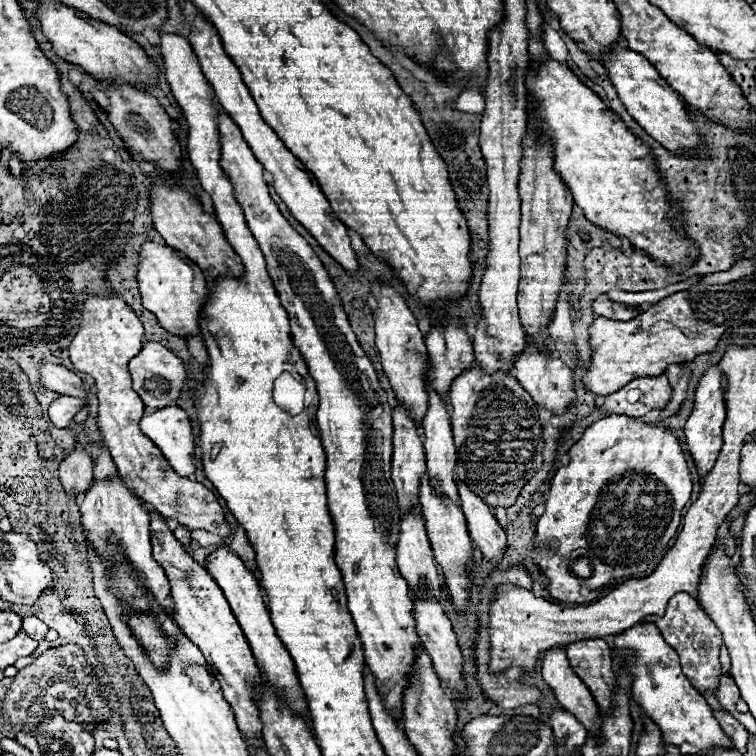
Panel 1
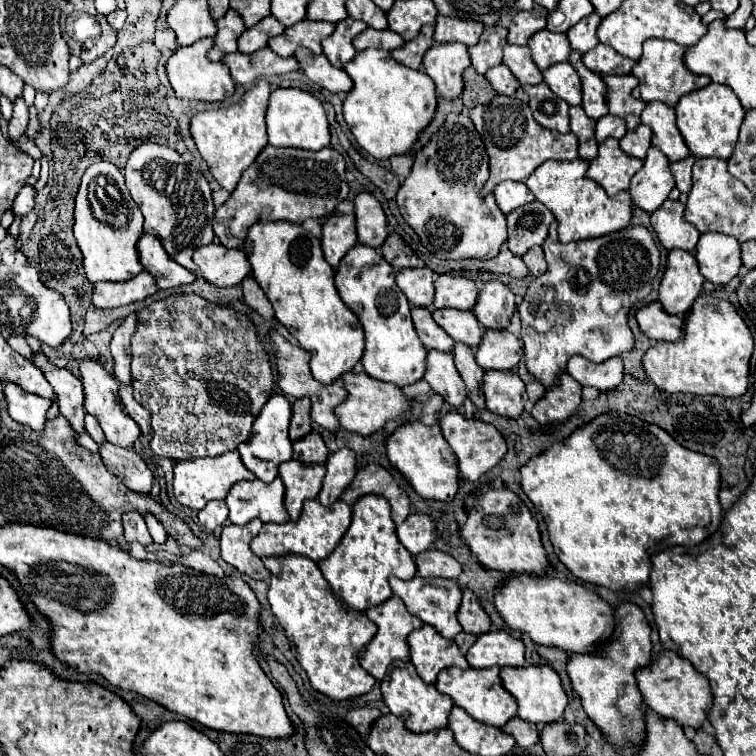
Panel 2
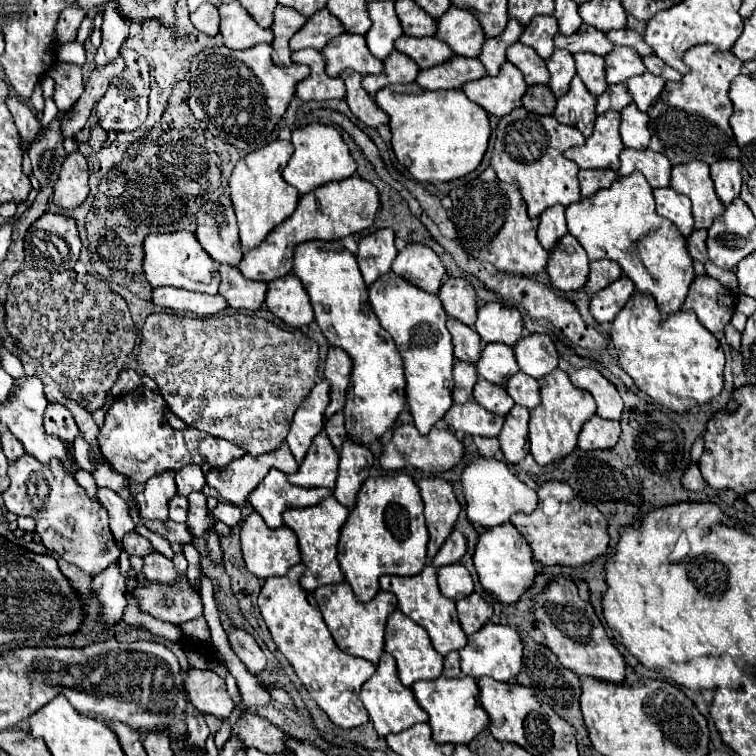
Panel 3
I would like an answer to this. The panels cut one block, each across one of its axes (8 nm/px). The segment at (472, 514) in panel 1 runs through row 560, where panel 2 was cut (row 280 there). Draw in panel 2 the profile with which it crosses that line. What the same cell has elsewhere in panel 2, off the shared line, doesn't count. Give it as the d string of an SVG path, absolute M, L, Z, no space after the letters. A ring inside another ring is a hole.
M500 280L486 282L474 306L474 314L486 330L506 330L514 310L514 294Z

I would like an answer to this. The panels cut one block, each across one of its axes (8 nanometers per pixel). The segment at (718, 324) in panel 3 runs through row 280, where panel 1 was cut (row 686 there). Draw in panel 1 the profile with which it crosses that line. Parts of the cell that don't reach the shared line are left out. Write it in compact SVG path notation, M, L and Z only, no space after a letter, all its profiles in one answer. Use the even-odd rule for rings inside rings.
M686 592L676 594L670 598L666 614L664 616L644 616L644 622L652 622L660 628L666 642L678 652L682 672L688 676L690 684L698 688L698 692L710 692L716 694L716 688L720 684L720 662L718 662L718 648L722 644L722 632L716 628L716 624L708 618L708 614L700 608L700 604Z

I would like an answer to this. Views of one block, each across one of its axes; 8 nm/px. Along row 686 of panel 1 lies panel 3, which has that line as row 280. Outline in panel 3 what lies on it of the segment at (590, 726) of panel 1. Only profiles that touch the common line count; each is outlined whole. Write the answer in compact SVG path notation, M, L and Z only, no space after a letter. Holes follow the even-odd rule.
M566 234L554 248L548 260L548 276L554 288L562 292L582 290L588 280L590 260L578 240Z

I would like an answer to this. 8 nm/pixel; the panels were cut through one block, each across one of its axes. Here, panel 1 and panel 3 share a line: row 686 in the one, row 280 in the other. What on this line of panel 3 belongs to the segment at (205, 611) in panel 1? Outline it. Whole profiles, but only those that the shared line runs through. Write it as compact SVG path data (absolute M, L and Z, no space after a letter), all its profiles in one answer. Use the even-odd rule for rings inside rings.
M220 266L220 294L228 300L230 308L238 310L250 310L256 312L260 310L268 284L266 282L252 282L242 276L242 272L234 266Z

